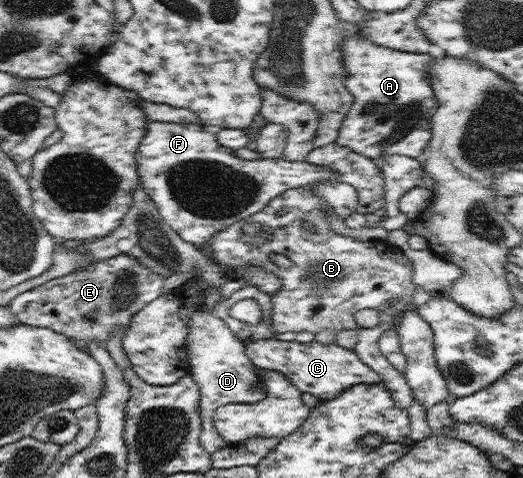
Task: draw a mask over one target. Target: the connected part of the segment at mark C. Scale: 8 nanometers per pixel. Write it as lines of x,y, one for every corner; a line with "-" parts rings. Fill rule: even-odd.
275,338
260,339
247,344
245,352
259,369
271,369
286,374
302,393
309,392
321,402
337,398
353,385
379,384
381,381
379,374
367,366
354,350
345,349
336,343
325,346
316,341
305,344
282,342

